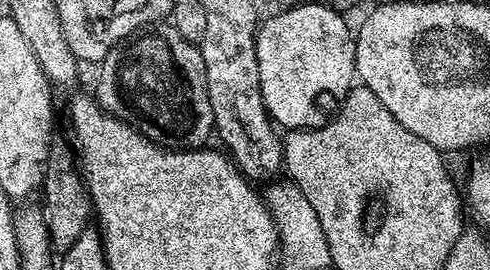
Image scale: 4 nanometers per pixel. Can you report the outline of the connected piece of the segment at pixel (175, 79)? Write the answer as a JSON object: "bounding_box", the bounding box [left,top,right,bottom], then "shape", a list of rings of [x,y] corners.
{"bounding_box":[95,29,214,149],"shape":[[[145,29],[140,33],[134,34],[132,37],[120,42],[117,46],[112,47],[105,58],[100,60],[99,68],[101,67],[101,76],[97,79],[97,92],[95,98],[100,103],[104,111],[109,112],[117,119],[122,119],[125,123],[130,123],[139,134],[145,135],[150,142],[155,143],[158,147],[166,149],[201,149],[206,146],[205,143],[209,139],[209,134],[214,134],[214,122],[211,109],[211,101],[208,100],[208,93],[205,91],[205,69],[203,57],[200,50],[194,44],[188,43],[183,37],[179,37],[177,32],[172,29],[166,31],[153,31],[157,29]]]}

